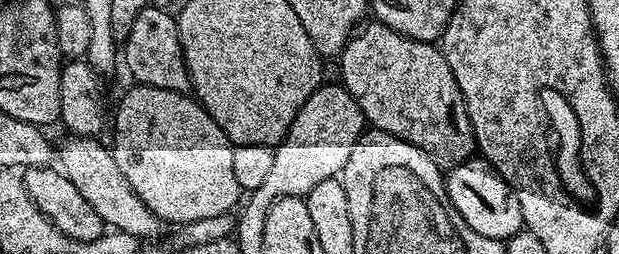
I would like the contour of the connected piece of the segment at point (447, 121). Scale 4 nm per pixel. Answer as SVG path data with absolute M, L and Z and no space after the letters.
M370 22L347 39L340 63L341 83L357 100L365 123L370 128L379 128L390 135L395 135L396 138L406 140L446 166L461 164L475 155L474 127L468 118L466 100L462 97L460 86L444 58L441 47L425 40L402 36L387 24Z

